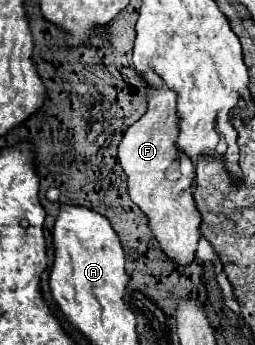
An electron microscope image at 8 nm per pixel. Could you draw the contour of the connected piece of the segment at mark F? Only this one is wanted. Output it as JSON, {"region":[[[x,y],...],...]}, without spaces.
{"region":[[[148,71],[142,81],[148,89],[148,109],[124,133],[118,159],[128,175],[128,195],[148,217],[148,225],[162,253],[176,265],[190,265],[200,239],[200,213],[196,211],[192,191],[188,191],[194,183],[194,165],[174,147],[178,137],[176,95],[154,71]]]}

